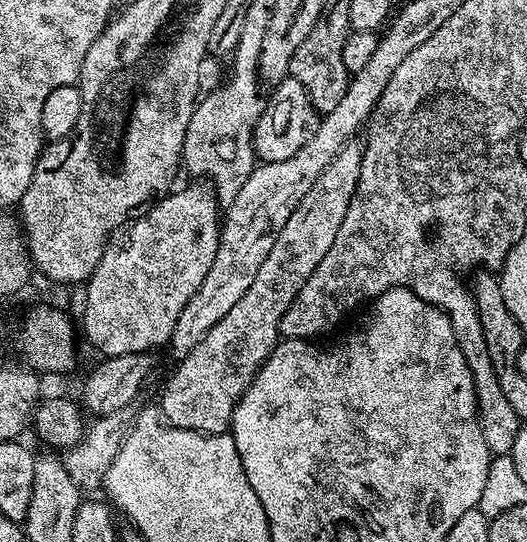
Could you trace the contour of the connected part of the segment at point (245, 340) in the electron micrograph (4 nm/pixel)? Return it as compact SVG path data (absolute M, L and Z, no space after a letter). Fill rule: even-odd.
M358 142L346 144L340 154L316 178L312 190L300 198L300 206L288 214L288 222L276 234L268 258L260 265L260 271L248 286L248 294L208 330L208 335L196 345L188 358L177 361L174 373L162 392L161 419L172 428L183 428L193 432L222 434L230 427L230 419L238 400L246 393L248 386L264 361L278 345L280 333L278 324L283 314L292 306L296 294L304 282L314 273L316 266L332 250L336 234L348 214L350 202L360 182L363 145Z

